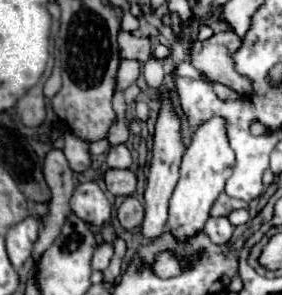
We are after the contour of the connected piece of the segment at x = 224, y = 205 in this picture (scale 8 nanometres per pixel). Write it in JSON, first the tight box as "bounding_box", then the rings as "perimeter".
{"bounding_box":[210,192,248,218],"perimeter":[[[222,192],[222,194],[218,196],[218,200],[214,202],[210,216],[214,216],[214,218],[216,218],[216,216],[228,216],[232,210],[238,210],[238,208],[248,208],[248,202],[230,198],[230,196],[226,196],[226,194]]]}

